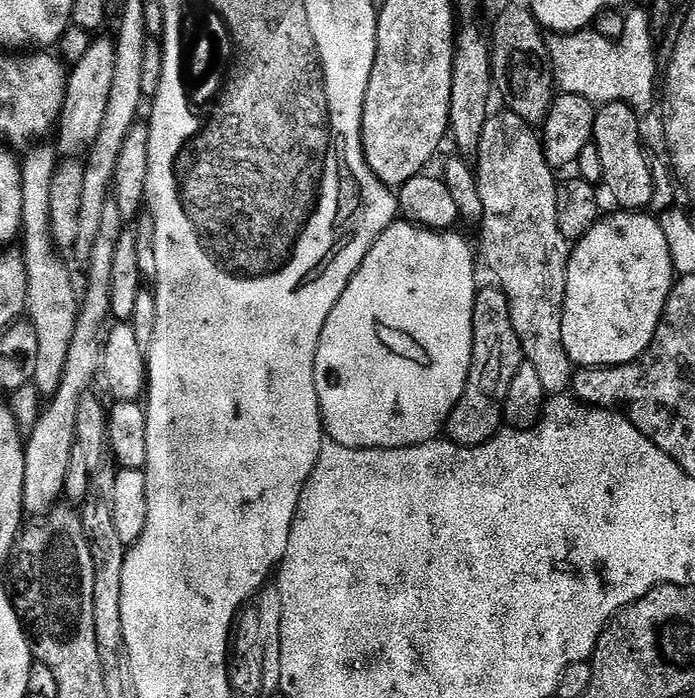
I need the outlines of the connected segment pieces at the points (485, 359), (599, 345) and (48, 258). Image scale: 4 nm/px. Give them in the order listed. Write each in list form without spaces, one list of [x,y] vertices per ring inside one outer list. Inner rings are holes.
[[[499,286],[481,287],[474,298],[472,319],[472,365],[466,382],[466,390],[454,406],[446,425],[447,439],[462,448],[473,448],[491,440],[504,424],[506,390],[514,374],[525,363],[524,351],[518,334],[514,334],[514,322],[510,318],[510,302]]]
[[[616,210],[613,213],[613,216],[601,215],[595,226],[583,238],[575,241],[568,258],[566,298],[564,299],[564,313],[562,314],[562,346],[566,346],[566,354],[572,359],[573,365],[582,368],[612,368],[616,364],[631,364],[632,361],[637,360],[652,345],[652,339],[658,330],[658,322],[662,318],[668,295],[674,283],[670,248],[657,217],[655,215],[644,216],[648,214],[640,210]]]
[[[35,147],[22,162],[22,255],[28,285],[26,286],[27,319],[38,338],[38,362],[34,366],[32,379],[41,393],[56,391],[62,378],[70,338],[74,336],[78,311],[78,288],[72,285],[68,268],[52,256],[54,253],[52,231],[50,230],[50,182],[58,167],[58,156],[51,147]]]

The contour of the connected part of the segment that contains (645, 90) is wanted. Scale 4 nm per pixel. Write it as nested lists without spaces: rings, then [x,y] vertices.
[[[636,8],[632,13],[628,12],[625,32],[620,41],[612,43],[607,41],[593,30],[581,30],[567,34],[552,34],[547,37],[548,56],[552,60],[552,74],[554,84],[561,93],[569,92],[586,98],[594,105],[602,104],[631,104],[637,113],[644,114],[644,111],[652,104],[656,96],[656,49],[654,47],[654,32],[650,27],[649,13],[643,8]]]

